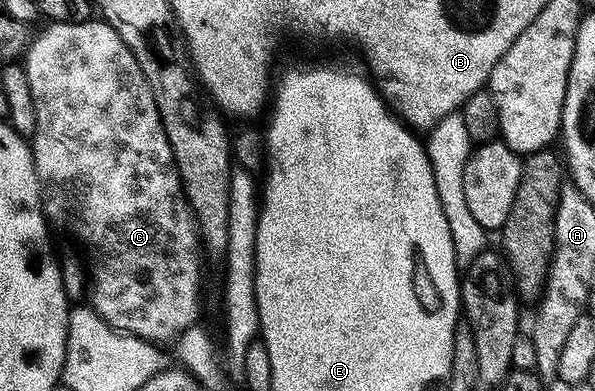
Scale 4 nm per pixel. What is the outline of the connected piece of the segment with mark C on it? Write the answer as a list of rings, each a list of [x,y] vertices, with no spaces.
[[[94,17],[85,23],[50,22],[49,28],[41,36],[34,38],[28,51],[23,56],[23,66],[27,73],[27,82],[31,84],[31,97],[35,105],[35,133],[31,137],[33,164],[37,180],[41,186],[41,197],[46,220],[54,228],[69,231],[69,235],[77,243],[85,246],[85,255],[89,258],[87,267],[87,299],[88,306],[109,327],[127,335],[137,335],[151,343],[164,344],[164,339],[176,340],[198,322],[197,314],[201,311],[201,255],[203,244],[197,233],[197,221],[189,209],[181,189],[181,178],[171,153],[171,145],[167,141],[167,133],[163,129],[163,121],[159,117],[159,109],[155,105],[155,97],[127,45],[111,29],[111,25]]]

